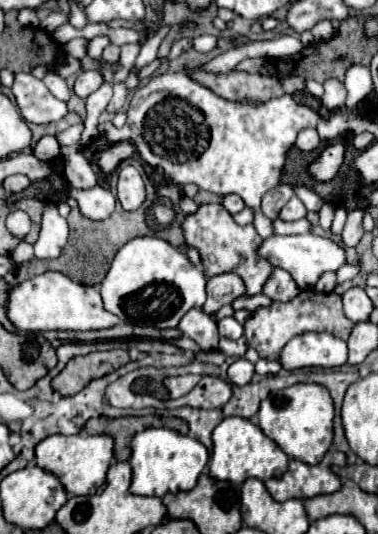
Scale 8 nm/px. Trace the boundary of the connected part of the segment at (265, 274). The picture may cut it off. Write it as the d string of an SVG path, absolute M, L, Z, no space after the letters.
M201 204L197 214L187 216L183 222L183 232L187 246L193 246L201 254L201 266L205 276L217 276L223 272L235 272L243 278L247 286L247 294L259 294L263 284L271 276L271 264L259 256L259 244L263 238L255 232L255 226L239 226L233 216L221 204Z

